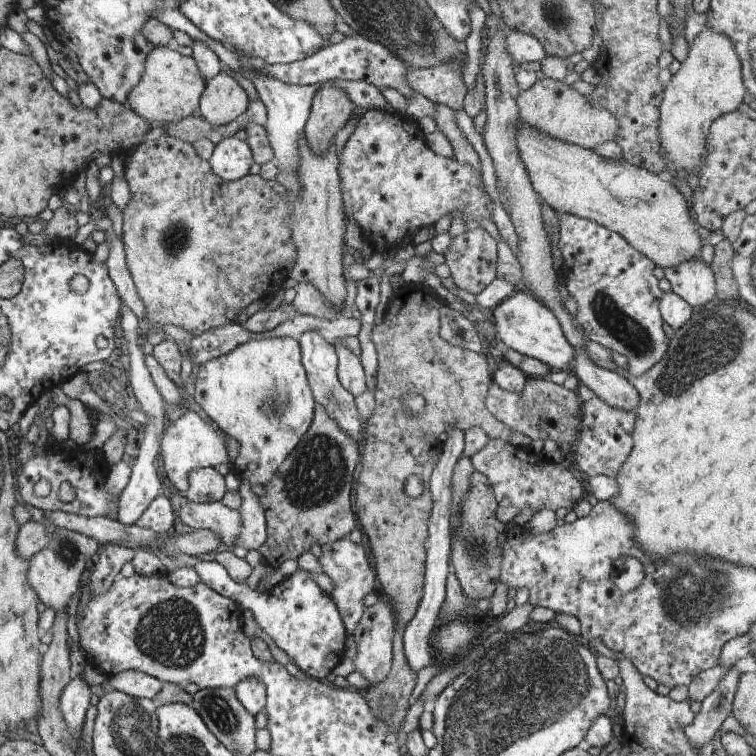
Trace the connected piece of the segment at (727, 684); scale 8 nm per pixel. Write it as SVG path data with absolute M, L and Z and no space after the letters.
M732 667L722 678L716 690L701 702L701 710L686 728L690 744L697 749L712 741L722 722L733 714L733 700L742 672Z

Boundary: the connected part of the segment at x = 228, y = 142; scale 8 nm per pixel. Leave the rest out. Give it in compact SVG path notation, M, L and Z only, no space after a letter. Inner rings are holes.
M229 137L215 145L209 162L215 175L226 181L237 181L249 174L254 155L248 142Z

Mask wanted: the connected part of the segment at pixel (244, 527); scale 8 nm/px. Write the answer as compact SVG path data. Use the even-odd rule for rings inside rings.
M241 480L239 493L242 498L239 511L241 512L241 531L236 546L246 550L259 550L266 540L267 521L265 510L260 505L259 497L252 491L251 484Z

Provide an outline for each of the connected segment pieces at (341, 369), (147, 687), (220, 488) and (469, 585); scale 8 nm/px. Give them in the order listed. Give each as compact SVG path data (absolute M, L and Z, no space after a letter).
M339 340L332 342L332 346L338 357L337 375L339 381L348 392L355 397L360 396L367 389L367 376L360 357L339 343Z
M127 670L109 677L110 688L133 695L134 698L153 699L161 689L162 683L157 678L142 671Z
M214 467L194 469L189 474L189 489L184 501L209 503L221 501L226 490L224 475Z
M474 470L470 475L470 486L468 490L468 512L462 512L459 518L459 525L453 532L451 542L451 555L449 563L452 570L456 574L456 578L461 584L461 589L470 598L480 600L482 598L492 598L494 590L488 590L492 588L494 584L492 582L498 582L498 578L501 578L500 564L503 564L503 548L507 536L504 536L504 530L506 530L505 524L500 524L500 521L496 518L496 502L494 502L494 495L492 494L493 487L489 483L489 478L486 478L485 474Z

